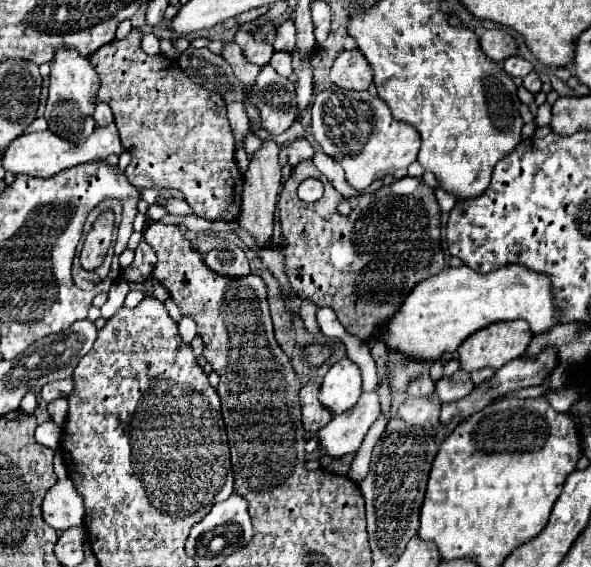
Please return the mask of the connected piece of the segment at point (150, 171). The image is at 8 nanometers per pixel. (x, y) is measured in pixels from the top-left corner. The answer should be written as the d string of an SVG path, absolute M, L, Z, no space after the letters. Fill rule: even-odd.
M132 28L132 32L130 32L124 40L114 40L114 42L102 46L100 50L96 50L96 52L90 56L90 64L92 64L92 68L98 72L100 82L102 82L96 98L98 98L98 102L108 102L108 104L110 104L110 108L112 108L112 112L114 112L116 128L118 128L118 132L120 132L122 146L132 154L132 162L128 164L128 168L126 168L126 172L124 172L126 178L128 178L130 184L134 184L138 190L148 188L148 186L152 186L152 188L162 188L162 186L166 186L166 188L178 188L178 190L184 194L188 206L194 210L194 216L198 216L198 218L204 218L204 220L210 220L210 222L222 222L222 220L224 220L224 222L232 222L232 220L236 220L236 218L240 216L240 212L242 212L244 176L242 176L242 172L238 170L238 164L236 164L234 134L232 134L230 122L228 122L228 118L226 118L226 106L224 106L222 96L218 96L216 92L208 92L208 90L204 90L202 86L194 84L186 74L182 74L182 70L178 70L178 66L174 66L174 60L170 60L170 58L166 58L166 56L162 56L162 54L158 54L158 56L148 56L148 54L144 54L144 52L140 50L140 38L142 38L142 32L136 30L136 28Z

